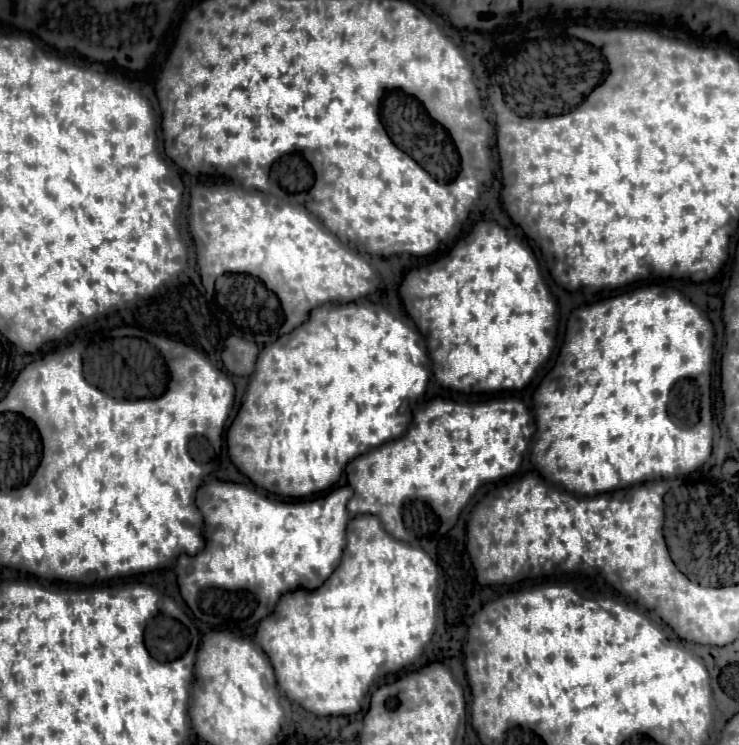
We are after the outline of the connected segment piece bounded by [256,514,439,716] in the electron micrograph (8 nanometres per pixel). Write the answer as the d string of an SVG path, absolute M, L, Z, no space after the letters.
M354 516L346 530L348 544L340 566L314 592L284 594L274 614L260 622L256 642L270 658L278 686L316 716L352 716L362 710L370 688L390 674L414 664L436 632L436 592L439 572L422 550L390 536L376 516Z

